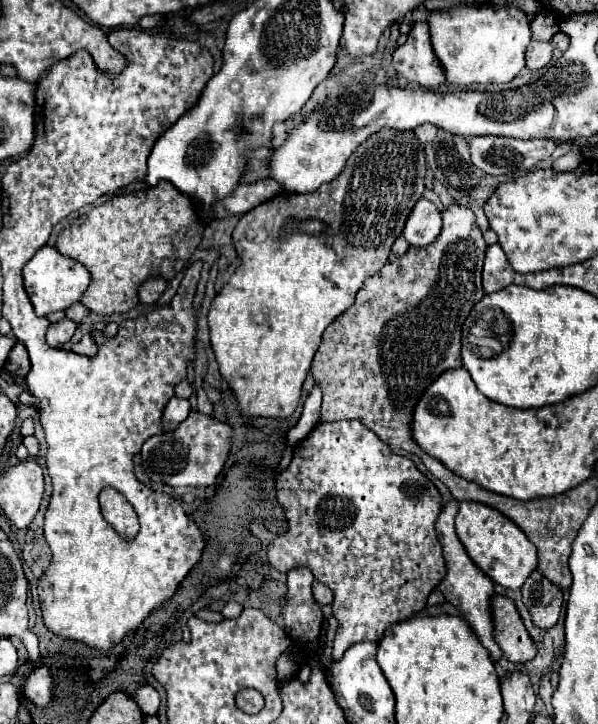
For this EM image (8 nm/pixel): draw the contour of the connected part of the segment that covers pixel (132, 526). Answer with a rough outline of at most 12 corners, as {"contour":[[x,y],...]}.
{"contour":[[111,486],[99,494],[101,512],[117,534],[139,532],[129,500]]}

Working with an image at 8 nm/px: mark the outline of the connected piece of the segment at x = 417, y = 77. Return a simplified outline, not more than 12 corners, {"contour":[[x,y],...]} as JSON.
{"contour":[[427,22],[393,52],[399,74],[425,88],[447,82]]}

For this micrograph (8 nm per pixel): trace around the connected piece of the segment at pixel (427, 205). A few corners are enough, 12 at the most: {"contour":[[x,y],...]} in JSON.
{"contour":[[421,198],[403,236],[427,246],[441,232],[439,208]]}

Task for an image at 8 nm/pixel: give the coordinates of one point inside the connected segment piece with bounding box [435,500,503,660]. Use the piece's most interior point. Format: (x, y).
(464, 586)

